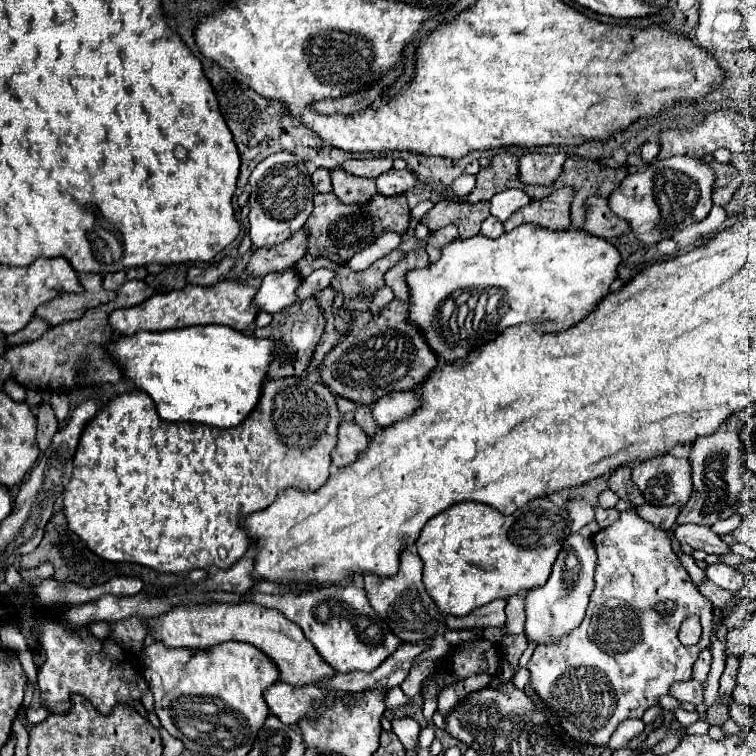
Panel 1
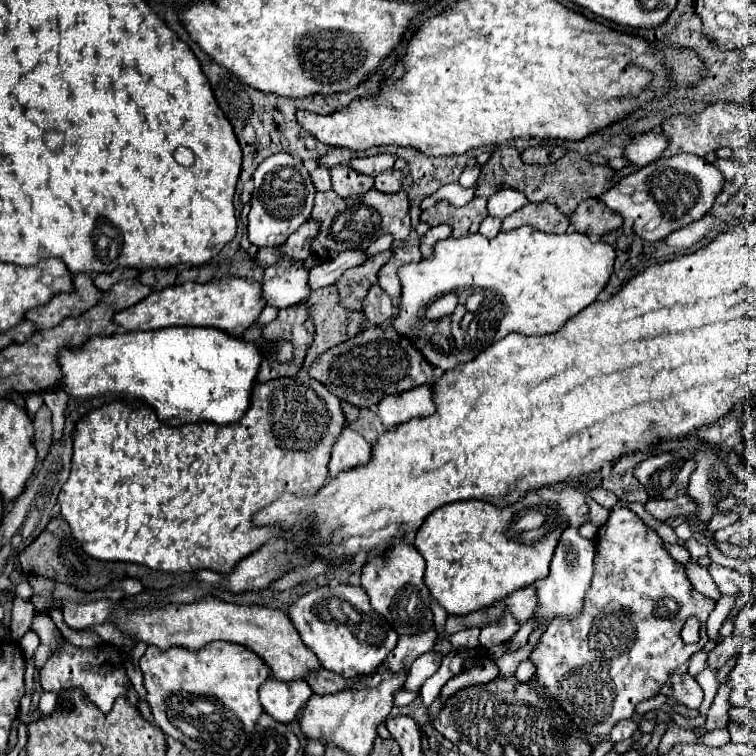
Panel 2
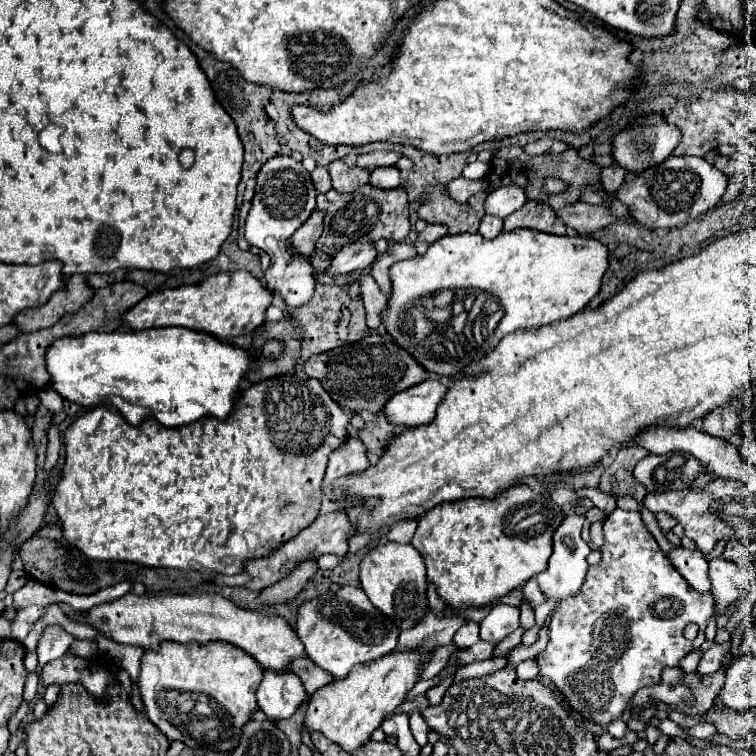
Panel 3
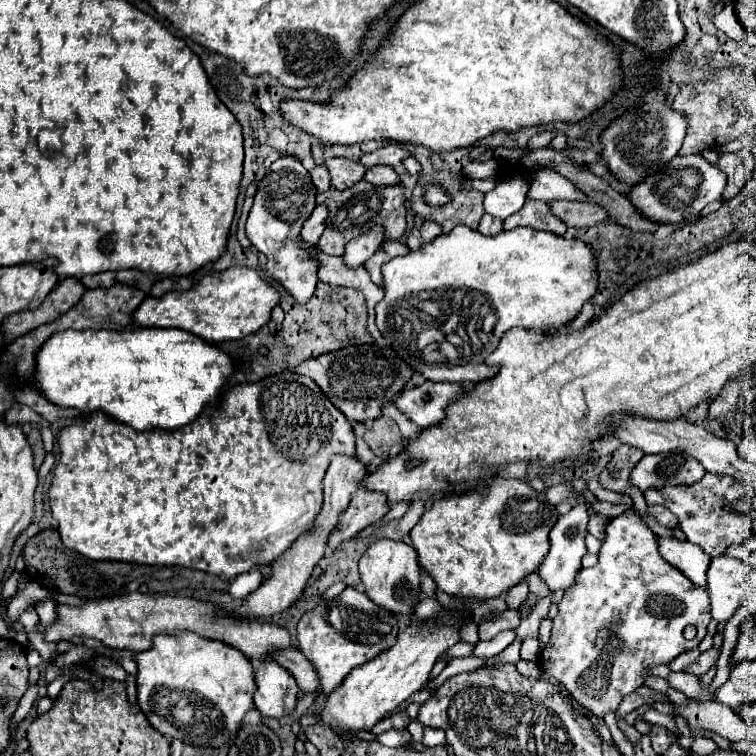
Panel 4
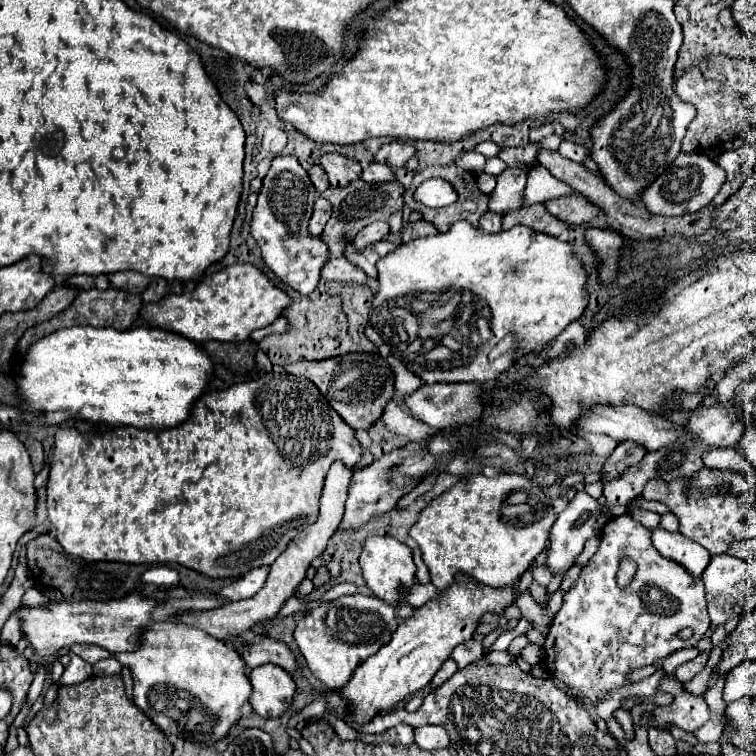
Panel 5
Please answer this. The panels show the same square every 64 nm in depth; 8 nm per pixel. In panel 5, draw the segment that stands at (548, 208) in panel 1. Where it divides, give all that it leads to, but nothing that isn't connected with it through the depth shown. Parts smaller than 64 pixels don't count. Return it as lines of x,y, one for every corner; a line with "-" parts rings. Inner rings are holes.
544,204
524,206
524,208
518,208
518,210
510,212
510,214
506,214
502,228
510,230
512,226
518,226
518,224
530,226
536,232
546,232
550,236
560,236
568,228
562,220
554,218
552,214
548,214

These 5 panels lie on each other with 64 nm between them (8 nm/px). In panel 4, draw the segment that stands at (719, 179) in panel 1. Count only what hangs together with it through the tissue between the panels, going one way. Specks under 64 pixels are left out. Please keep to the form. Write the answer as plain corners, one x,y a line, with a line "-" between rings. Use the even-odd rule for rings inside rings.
738,150
734,154
720,154
718,168
728,176
728,184
722,194
722,200
732,200
736,194
740,194
740,190
752,176
754,158
748,150

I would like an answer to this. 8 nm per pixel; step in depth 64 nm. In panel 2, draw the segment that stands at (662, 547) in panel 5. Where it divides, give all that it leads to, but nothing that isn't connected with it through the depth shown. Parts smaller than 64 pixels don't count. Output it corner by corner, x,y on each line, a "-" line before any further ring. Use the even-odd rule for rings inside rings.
692,560
692,562
686,566
686,572
688,572
688,578
690,578
692,586
694,586
700,594
712,598
714,602
722,598
722,596
720,596
720,590
718,590
716,584
710,580
710,574
708,574
706,568
698,566
698,564

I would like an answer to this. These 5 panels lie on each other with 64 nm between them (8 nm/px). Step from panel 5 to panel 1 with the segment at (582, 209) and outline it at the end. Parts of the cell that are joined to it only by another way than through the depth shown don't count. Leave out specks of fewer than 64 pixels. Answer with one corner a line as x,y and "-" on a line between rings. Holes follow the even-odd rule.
592,196
586,200
586,208
588,208
588,220
584,224
584,230
600,236
600,238
618,238
622,234
628,232
630,224
622,218
618,218
608,204
608,198
602,196

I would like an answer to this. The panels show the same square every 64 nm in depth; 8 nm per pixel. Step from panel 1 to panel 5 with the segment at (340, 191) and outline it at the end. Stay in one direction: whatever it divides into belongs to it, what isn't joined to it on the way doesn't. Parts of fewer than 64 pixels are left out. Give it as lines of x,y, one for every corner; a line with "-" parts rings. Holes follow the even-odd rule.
324,154
320,158
320,166
326,170
332,186
348,186
362,174
362,168
356,160
340,154

